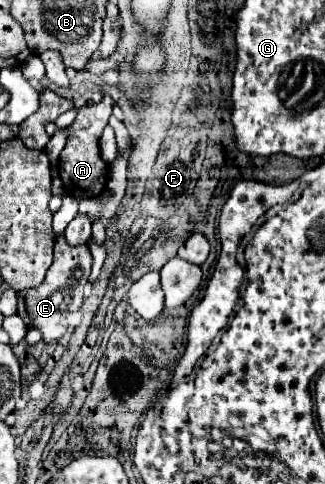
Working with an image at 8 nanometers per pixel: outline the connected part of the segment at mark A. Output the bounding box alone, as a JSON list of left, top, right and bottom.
[59,95,113,199]

